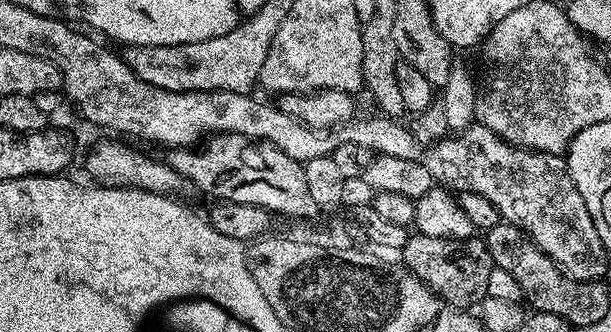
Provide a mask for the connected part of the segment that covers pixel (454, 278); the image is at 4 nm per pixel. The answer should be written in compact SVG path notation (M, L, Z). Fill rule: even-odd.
M416 232L407 237L405 246L400 250L401 263L407 271L429 285L449 307L473 309L487 295L489 275L495 267L491 254L488 253L485 241L476 236L463 241L455 254L449 254L450 248L452 244L449 240L432 239L430 235Z

